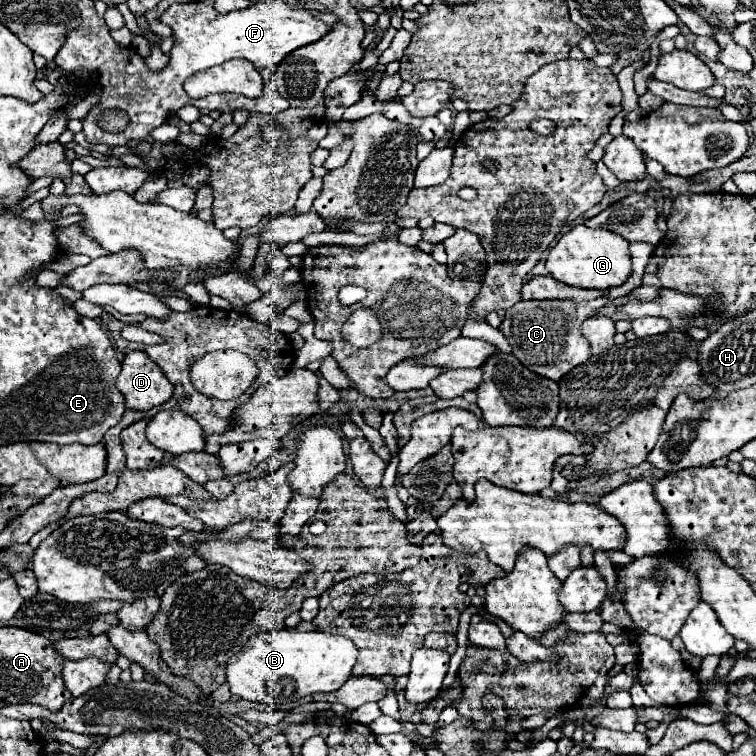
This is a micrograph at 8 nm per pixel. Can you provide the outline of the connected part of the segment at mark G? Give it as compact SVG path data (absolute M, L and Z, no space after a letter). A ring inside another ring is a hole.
M575 226L567 234L563 234L557 246L549 250L545 266L547 272L563 284L577 288L597 288L597 290L621 286L633 272L629 242L623 236L617 236L605 228L587 228L587 226Z

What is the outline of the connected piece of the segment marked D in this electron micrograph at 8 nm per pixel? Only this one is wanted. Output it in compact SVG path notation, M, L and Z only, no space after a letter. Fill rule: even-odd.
M131 352L121 364L123 370L117 376L117 388L125 396L127 408L147 412L171 398L173 384L145 352Z

